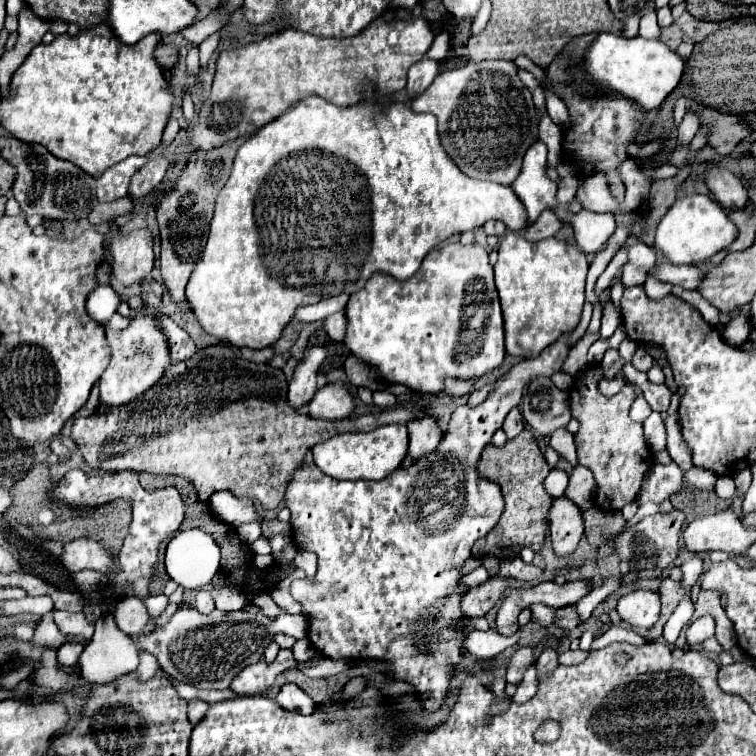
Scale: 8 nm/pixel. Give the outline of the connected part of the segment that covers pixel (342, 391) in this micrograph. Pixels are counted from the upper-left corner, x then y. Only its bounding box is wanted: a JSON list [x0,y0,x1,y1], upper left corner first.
[308,381,352,419]

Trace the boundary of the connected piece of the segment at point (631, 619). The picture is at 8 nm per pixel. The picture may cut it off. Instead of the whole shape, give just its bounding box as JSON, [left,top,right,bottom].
[618,589,660,629]

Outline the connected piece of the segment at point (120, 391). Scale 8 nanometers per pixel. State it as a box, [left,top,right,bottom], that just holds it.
[100,313,174,407]

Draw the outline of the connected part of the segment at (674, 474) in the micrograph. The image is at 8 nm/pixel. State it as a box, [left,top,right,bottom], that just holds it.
[636,461,682,505]

